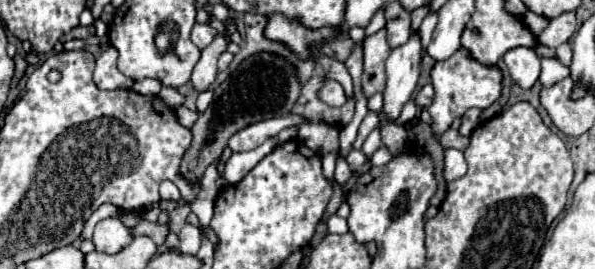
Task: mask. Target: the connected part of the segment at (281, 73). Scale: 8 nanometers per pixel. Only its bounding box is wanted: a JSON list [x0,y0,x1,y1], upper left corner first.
[179,55,301,185]

